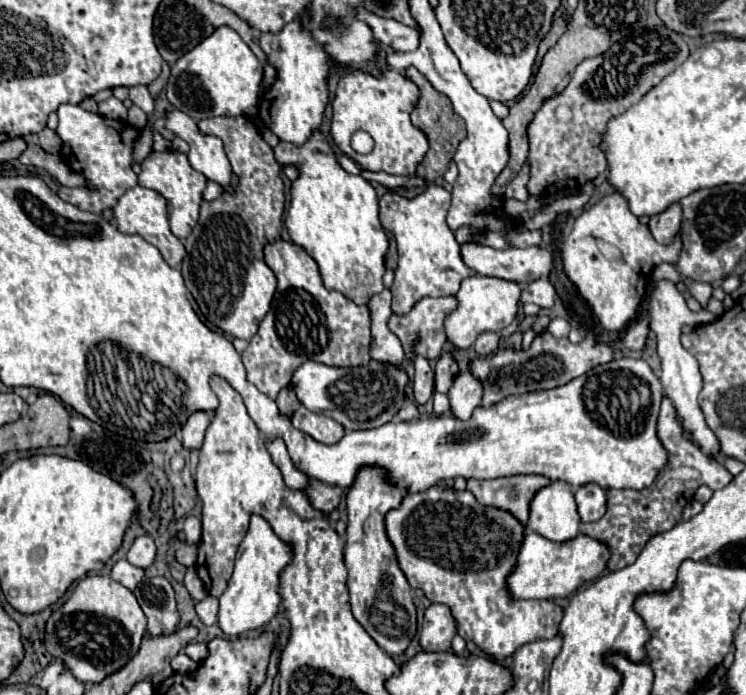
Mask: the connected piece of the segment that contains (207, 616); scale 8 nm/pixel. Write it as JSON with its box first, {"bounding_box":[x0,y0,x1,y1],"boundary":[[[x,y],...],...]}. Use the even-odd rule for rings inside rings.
{"bounding_box":[197,595,219,625],"boundary":[[[207,595],[203,601],[197,603],[197,615],[201,617],[201,621],[205,625],[213,625],[217,621],[217,609],[219,609],[217,603],[219,603],[219,599],[213,595]]]}

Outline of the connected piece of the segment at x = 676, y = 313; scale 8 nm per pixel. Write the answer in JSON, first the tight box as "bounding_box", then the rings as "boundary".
{"bounding_box":[649,281,721,459],"boundary":[[[657,281],[651,287],[649,293],[649,317],[651,317],[651,331],[655,331],[657,335],[657,353],[661,359],[661,383],[663,383],[663,391],[665,395],[673,401],[677,415],[681,419],[681,425],[687,433],[691,433],[691,441],[711,459],[715,459],[721,451],[719,451],[719,441],[715,437],[715,433],[707,427],[705,419],[703,419],[703,411],[697,403],[697,397],[701,393],[703,387],[703,379],[701,379],[701,371],[699,371],[699,363],[697,359],[681,345],[679,335],[681,335],[681,327],[689,325],[699,327],[706,325],[718,319],[720,315],[713,314],[707,310],[693,313],[689,311],[689,307],[685,305],[685,297],[675,289],[675,285],[671,281]]]}

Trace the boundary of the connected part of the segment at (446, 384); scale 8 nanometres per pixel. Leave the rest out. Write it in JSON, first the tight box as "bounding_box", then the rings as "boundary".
{"bounding_box":[435,351,459,393],"boundary":[[[447,351],[437,359],[437,365],[435,365],[435,391],[447,393],[449,387],[453,385],[455,373],[459,373],[455,353]]]}

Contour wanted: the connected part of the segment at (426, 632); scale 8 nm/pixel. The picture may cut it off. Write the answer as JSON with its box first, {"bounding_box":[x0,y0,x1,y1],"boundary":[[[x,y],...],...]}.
{"bounding_box":[421,603,457,651],"boundary":[[[433,603],[425,609],[423,631],[421,631],[421,647],[425,651],[449,651],[451,639],[457,635],[457,623],[449,611],[449,607],[441,603]]]}

